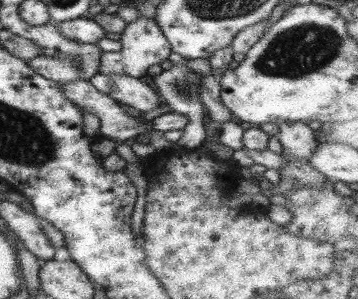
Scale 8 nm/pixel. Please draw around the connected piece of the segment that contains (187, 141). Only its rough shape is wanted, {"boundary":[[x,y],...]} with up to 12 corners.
{"boundary":[[184,64],[151,76],[170,111],[187,117],[176,144],[204,142],[200,76]]}

